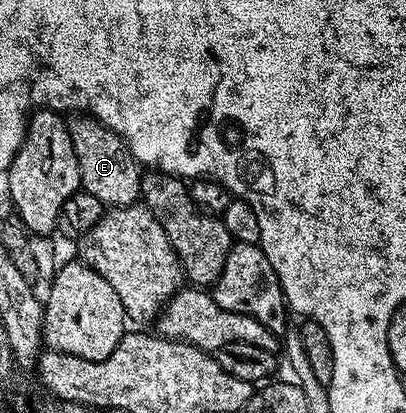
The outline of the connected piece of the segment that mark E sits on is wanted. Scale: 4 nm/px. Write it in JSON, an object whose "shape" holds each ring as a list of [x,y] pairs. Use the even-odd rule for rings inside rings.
{"shape":[[[87,112],[69,117],[67,124],[74,144],[74,156],[78,156],[82,189],[90,192],[90,196],[98,196],[98,200],[108,208],[133,205],[140,198],[142,170],[124,140]]]}

